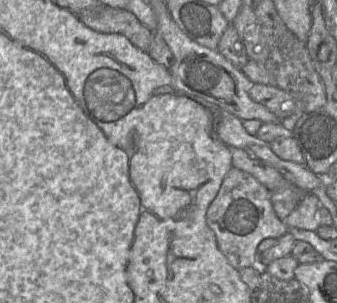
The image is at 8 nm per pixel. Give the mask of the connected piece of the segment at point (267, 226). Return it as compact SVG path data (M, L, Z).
M233 167L224 178L218 194L207 209L206 222L216 235L218 248L237 270L248 266L258 266L257 247L260 242L266 238L280 238L289 229L274 211L271 191L251 174Z

